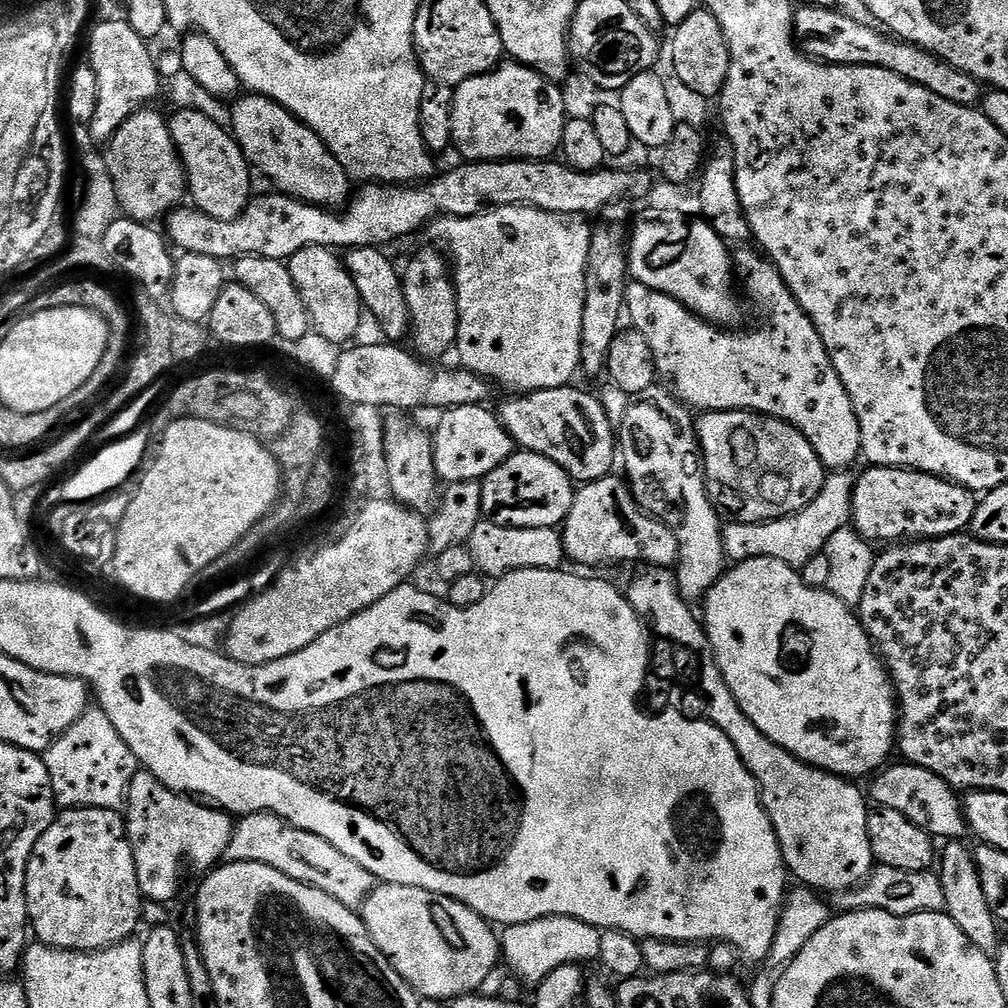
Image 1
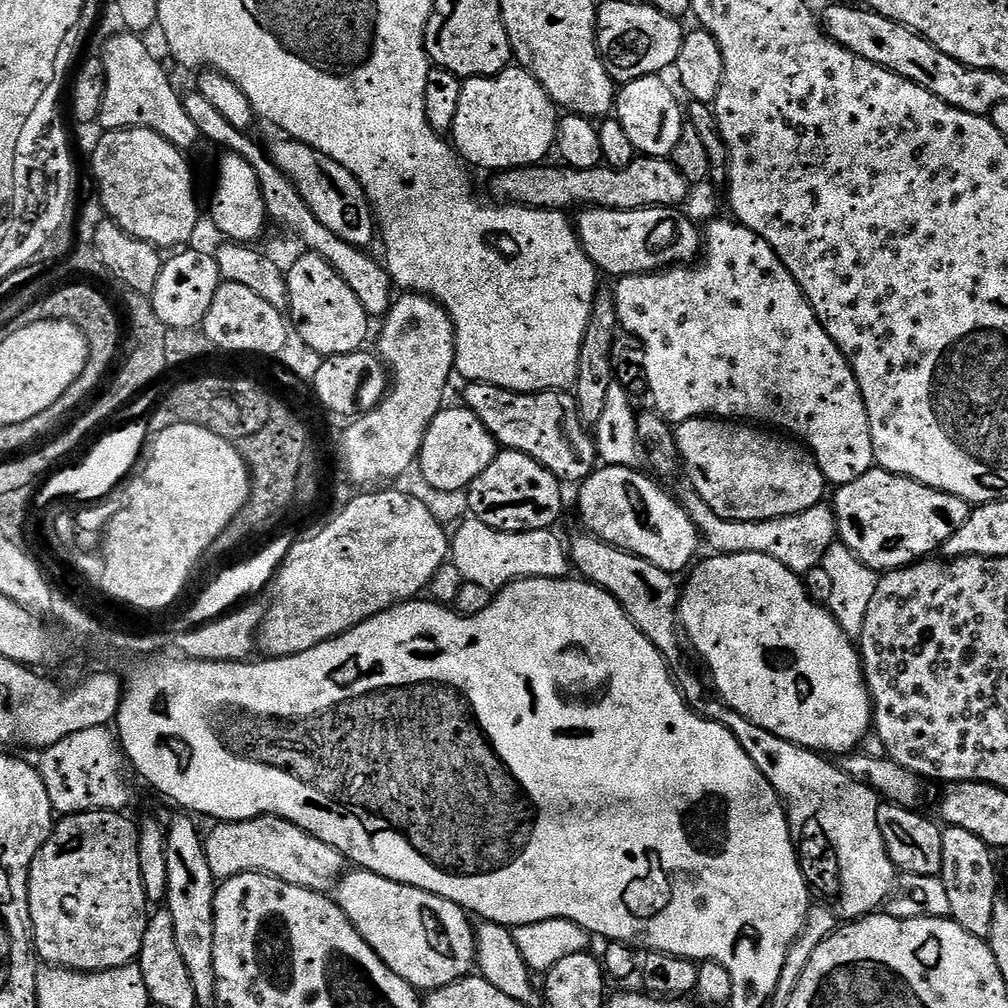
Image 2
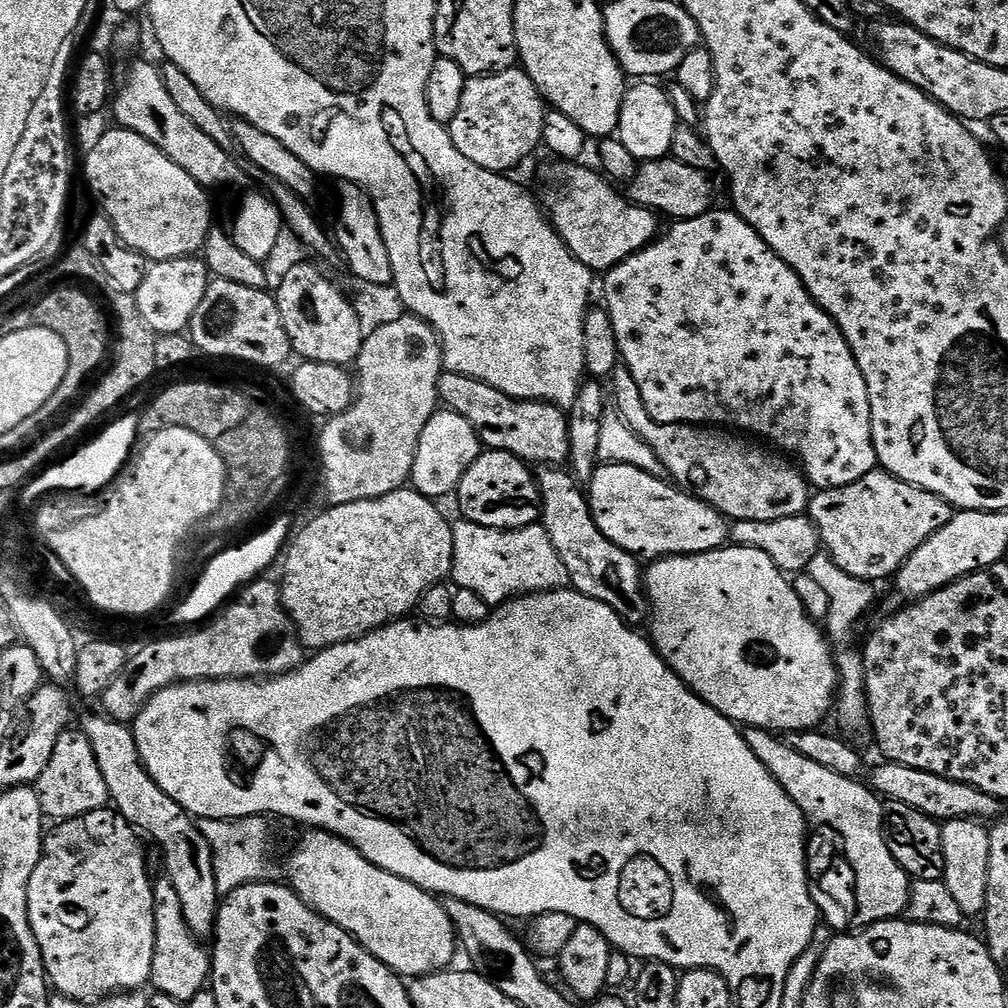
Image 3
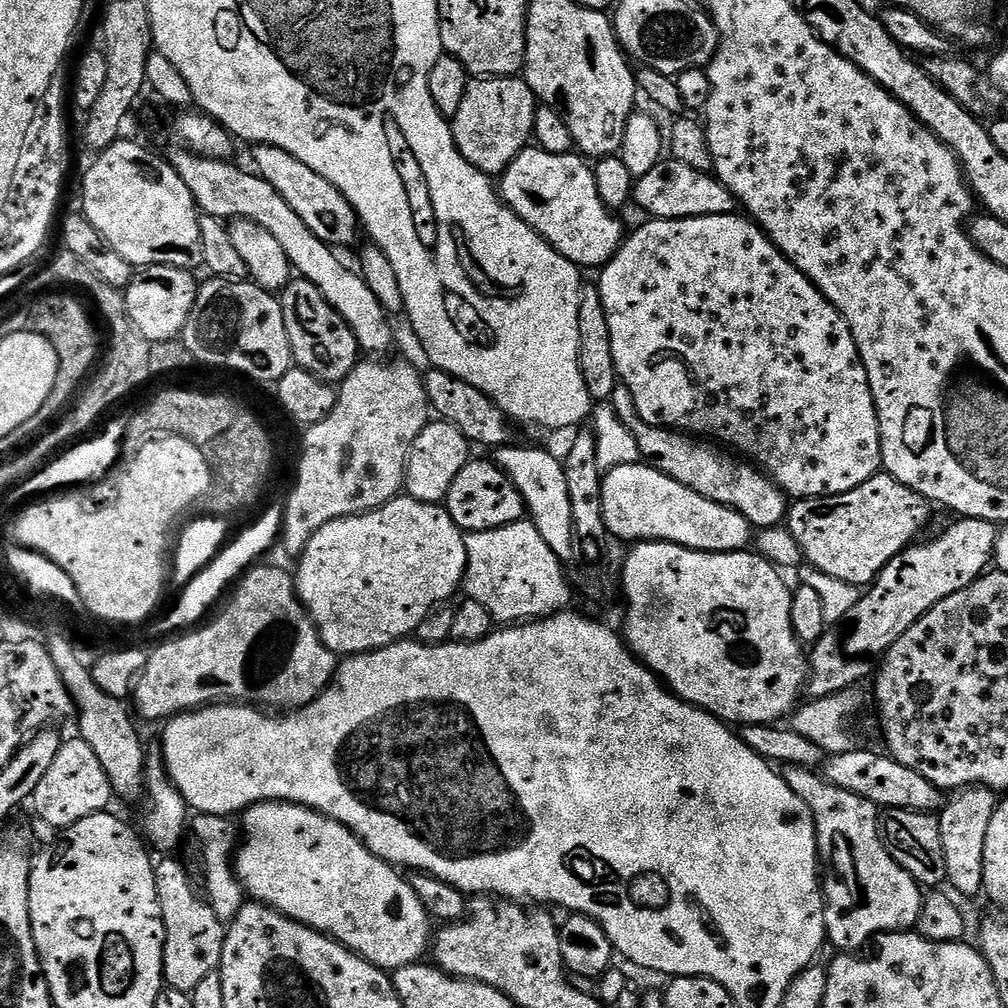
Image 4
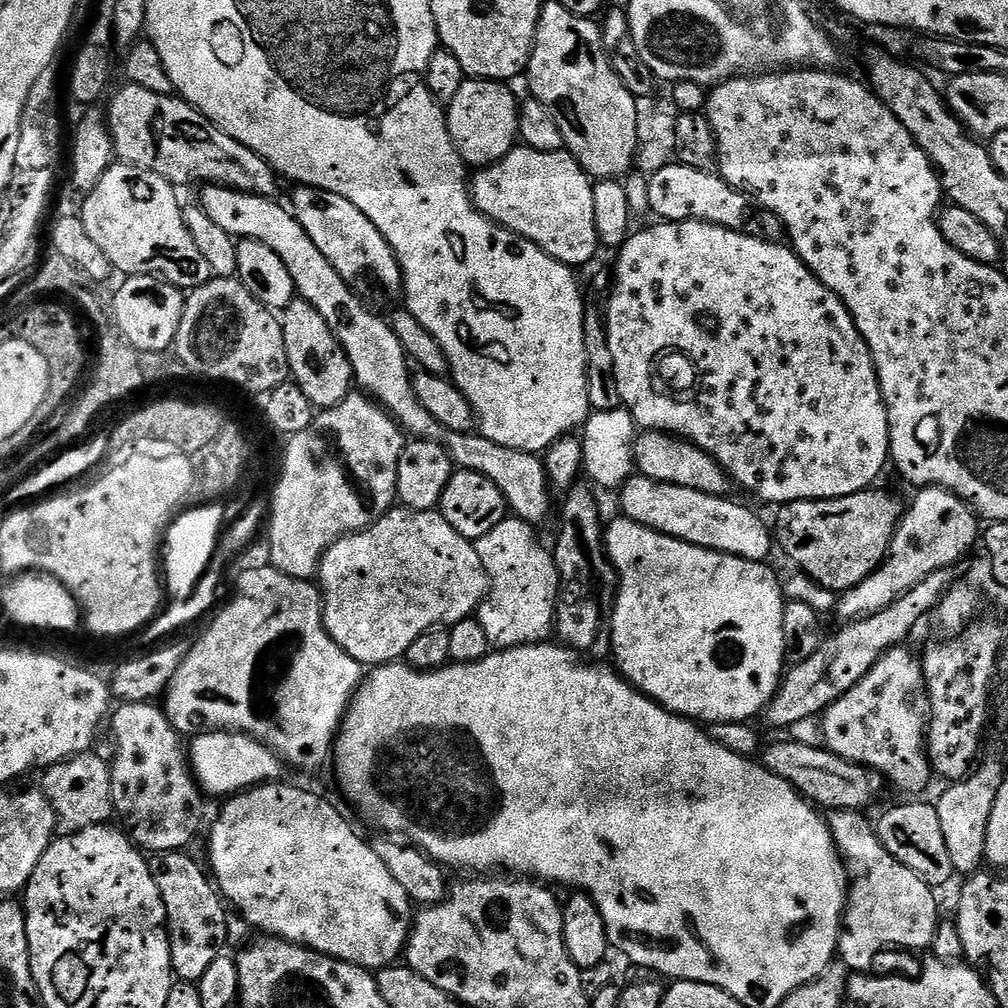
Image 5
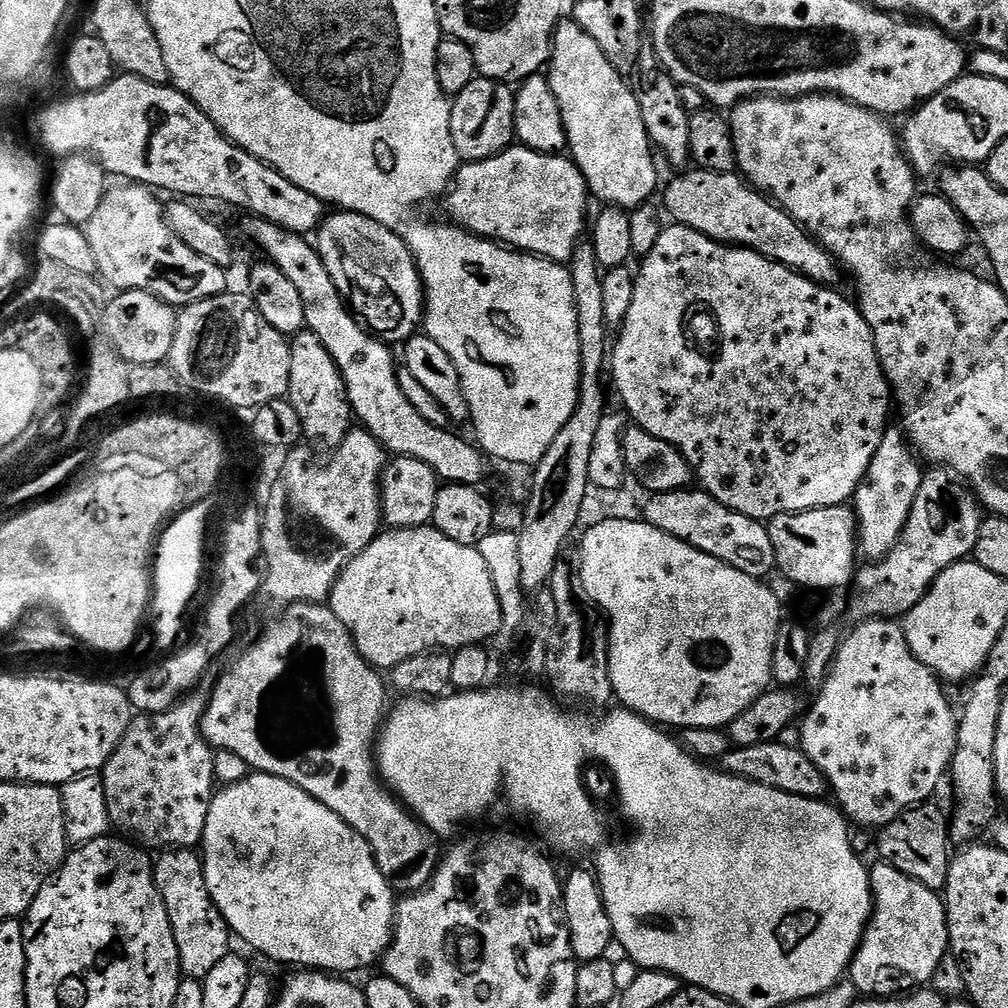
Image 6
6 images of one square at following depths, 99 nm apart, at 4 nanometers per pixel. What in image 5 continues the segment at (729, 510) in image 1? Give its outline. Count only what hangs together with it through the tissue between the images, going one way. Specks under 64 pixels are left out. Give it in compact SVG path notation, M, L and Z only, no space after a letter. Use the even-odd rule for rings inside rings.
M641 431L637 435L636 445L632 447L632 459L635 471L639 475L663 484L686 486L690 490L698 490L702 494L723 497L727 497L731 493L728 491L733 491L734 488L732 480L723 466L710 454L706 454L706 450L690 443L689 440L681 440L679 436L667 432Z

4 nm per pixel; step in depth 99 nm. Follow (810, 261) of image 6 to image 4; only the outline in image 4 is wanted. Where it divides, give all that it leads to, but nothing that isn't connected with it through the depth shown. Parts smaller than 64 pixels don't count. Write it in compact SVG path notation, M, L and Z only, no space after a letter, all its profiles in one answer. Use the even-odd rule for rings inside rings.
M668 158L650 170L638 188L638 200L657 220L685 220L695 216L726 216L737 207L738 201L732 191L717 180L715 175L699 172L682 162ZM640 185L641 188L640 188Z

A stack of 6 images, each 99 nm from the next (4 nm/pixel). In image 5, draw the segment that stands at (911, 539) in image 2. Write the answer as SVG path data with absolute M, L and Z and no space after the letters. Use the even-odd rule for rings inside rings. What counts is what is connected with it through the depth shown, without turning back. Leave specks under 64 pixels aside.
M880 486L864 489L858 494L850 494L846 498L833 500L799 500L783 505L776 516L774 524L774 540L780 548L804 571L807 579L831 588L833 593L839 594L858 586L871 572L880 567L888 547L894 538L896 528L900 525L900 518L904 514L905 505L900 504L896 496L883 492Z

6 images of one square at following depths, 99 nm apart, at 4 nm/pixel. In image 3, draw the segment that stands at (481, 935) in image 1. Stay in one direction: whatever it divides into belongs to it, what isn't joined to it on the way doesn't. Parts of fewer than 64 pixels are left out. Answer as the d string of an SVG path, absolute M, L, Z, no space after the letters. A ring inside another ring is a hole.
M308 830L305 833L305 836L300 840L300 845L296 848L296 853L288 860L288 877L286 877L292 891L302 898L302 902L311 904L321 916L325 916L330 922L334 922L339 928L350 933L363 948L370 954L374 954L374 958L378 958L387 968L391 968L401 978L428 976L432 972L445 971L451 965L448 963L455 958L456 952L458 956L456 931L446 914L443 903L433 893L426 891L425 888L419 888L417 884L411 884L409 880L403 880L386 870L382 870L378 866L374 866L353 844L349 844L347 840L344 840L340 836L333 836L331 832L322 832L319 830Z

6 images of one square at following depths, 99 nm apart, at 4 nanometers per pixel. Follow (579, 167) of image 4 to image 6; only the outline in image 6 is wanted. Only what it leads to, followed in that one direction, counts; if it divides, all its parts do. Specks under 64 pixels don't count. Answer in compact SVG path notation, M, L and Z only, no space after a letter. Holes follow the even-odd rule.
M523 146L505 148L504 151L485 160L469 160L456 169L451 185L446 193L451 223L475 233L485 240L494 240L511 246L525 254L543 256L545 260L557 262L571 261L574 250L582 243L586 232L588 184L575 164L564 154L535 152Z

